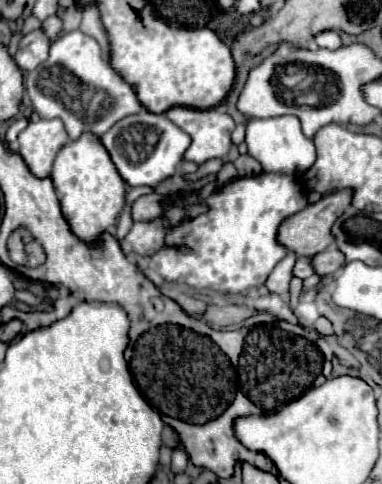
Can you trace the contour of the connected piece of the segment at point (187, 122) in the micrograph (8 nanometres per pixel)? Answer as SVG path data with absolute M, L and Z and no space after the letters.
M171 108L165 112L167 118L183 128L191 138L191 146L185 152L185 160L203 164L211 158L223 158L231 148L231 132L235 122L229 114L217 110L195 110L195 108Z

